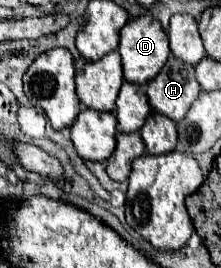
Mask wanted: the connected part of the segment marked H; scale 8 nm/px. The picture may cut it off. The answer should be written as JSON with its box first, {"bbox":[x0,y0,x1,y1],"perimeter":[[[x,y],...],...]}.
{"bbox":[146,55,200,123],"perimeter":[[[170,55],[162,71],[148,83],[146,95],[152,109],[168,115],[176,123],[182,121],[194,99],[198,99],[200,95],[194,67]]]}

